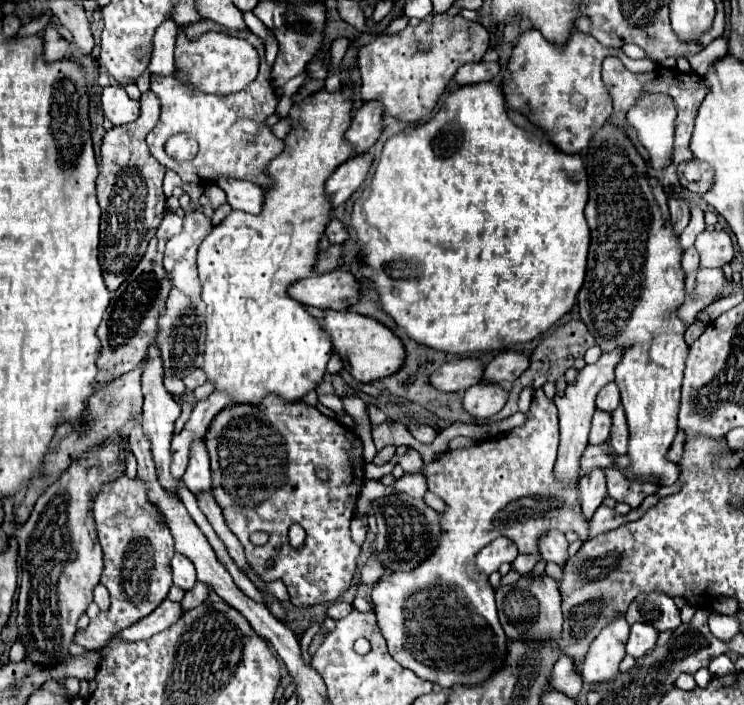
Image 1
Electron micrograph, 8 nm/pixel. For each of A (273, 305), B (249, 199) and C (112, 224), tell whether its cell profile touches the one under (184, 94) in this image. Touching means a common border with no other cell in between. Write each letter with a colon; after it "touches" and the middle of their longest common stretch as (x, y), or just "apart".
A: touches (269, 162)
B: touches (240, 179)
C: touches (152, 129)

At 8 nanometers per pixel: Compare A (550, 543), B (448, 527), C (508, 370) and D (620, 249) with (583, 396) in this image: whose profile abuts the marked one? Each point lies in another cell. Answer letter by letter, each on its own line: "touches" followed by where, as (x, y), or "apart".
A: apart
B: touches (558, 447)
C: apart
D: touches (618, 361)

